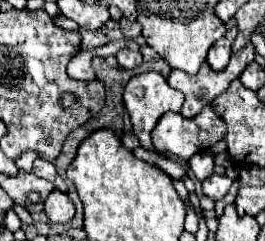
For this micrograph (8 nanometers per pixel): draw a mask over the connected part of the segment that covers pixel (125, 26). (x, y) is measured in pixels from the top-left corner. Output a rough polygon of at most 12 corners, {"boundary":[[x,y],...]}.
{"boundary":[[119,20],[119,28],[125,38],[137,38],[141,34],[141,24]]}

